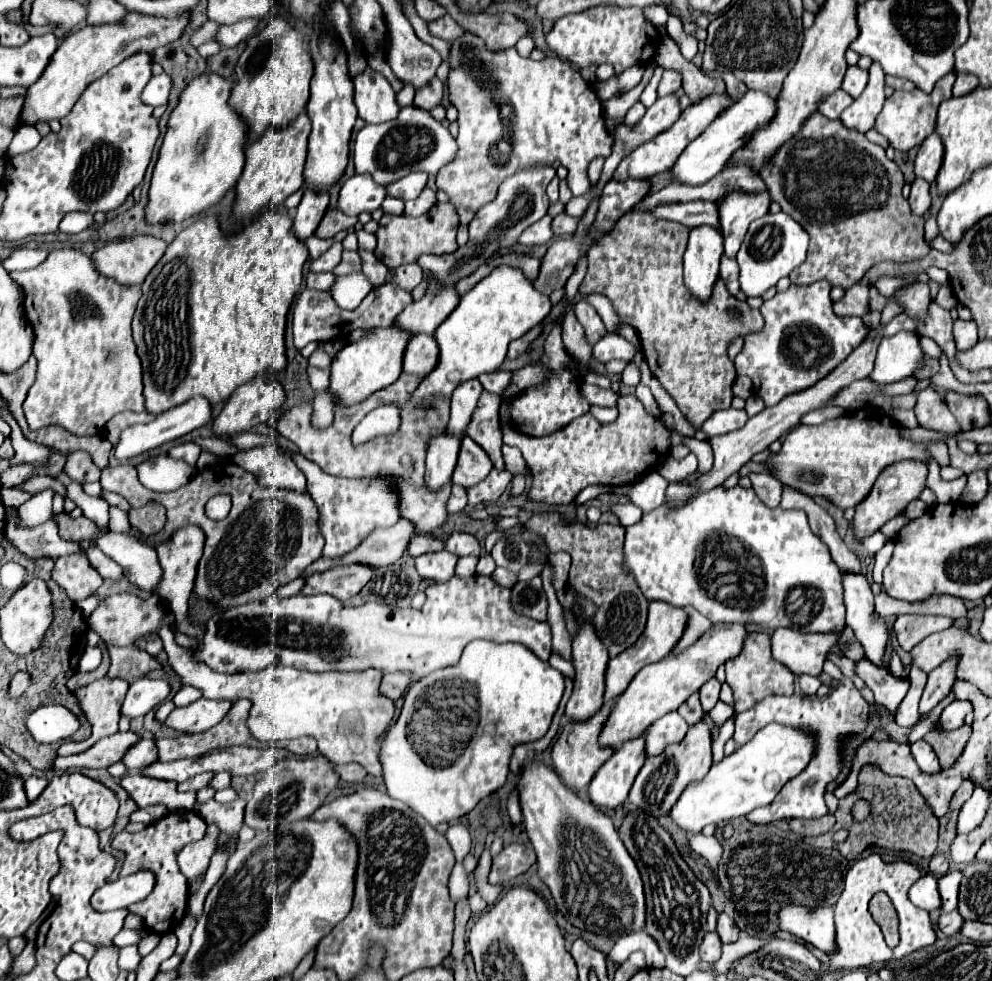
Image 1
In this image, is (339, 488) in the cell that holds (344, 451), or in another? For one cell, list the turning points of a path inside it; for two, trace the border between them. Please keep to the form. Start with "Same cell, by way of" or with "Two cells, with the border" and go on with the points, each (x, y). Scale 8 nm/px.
Two cells, with the border (301, 454), (305, 459), (316, 463), (323, 471), (326, 471), (333, 477), (347, 479), (369, 478), (372, 480), (383, 478), (391, 482)

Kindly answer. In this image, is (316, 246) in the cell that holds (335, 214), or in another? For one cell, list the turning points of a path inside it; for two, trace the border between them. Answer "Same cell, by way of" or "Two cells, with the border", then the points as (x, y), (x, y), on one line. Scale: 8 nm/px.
Two cells, with the border (315, 234), (317, 237), (320, 237), (321, 239), (328, 239), (334, 237), (337, 233), (340, 233), (341, 231), (348, 231)

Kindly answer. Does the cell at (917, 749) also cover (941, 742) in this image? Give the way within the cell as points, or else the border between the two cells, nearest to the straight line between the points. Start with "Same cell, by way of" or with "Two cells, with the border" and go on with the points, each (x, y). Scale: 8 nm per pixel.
Two cells, with the border (923, 740), (933, 747), (942, 770)

